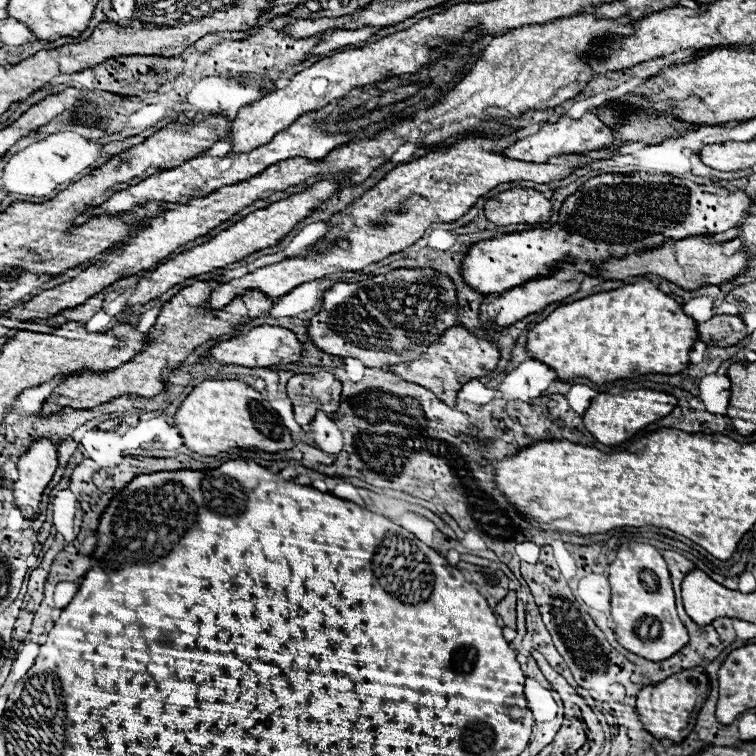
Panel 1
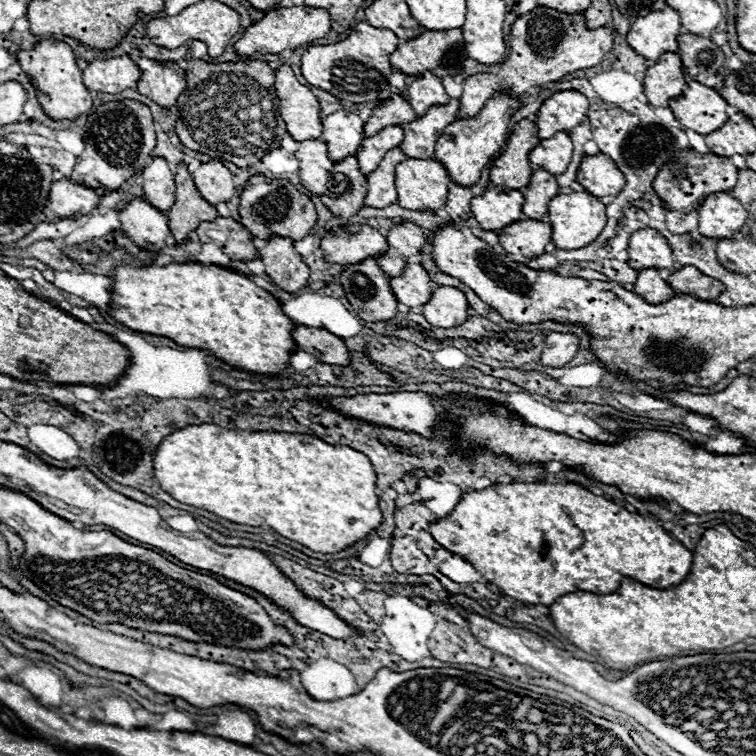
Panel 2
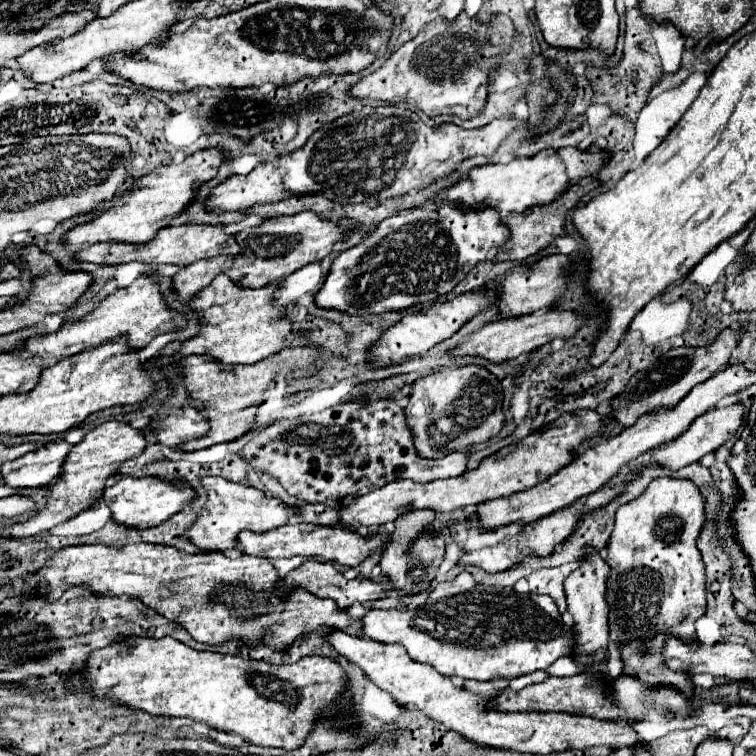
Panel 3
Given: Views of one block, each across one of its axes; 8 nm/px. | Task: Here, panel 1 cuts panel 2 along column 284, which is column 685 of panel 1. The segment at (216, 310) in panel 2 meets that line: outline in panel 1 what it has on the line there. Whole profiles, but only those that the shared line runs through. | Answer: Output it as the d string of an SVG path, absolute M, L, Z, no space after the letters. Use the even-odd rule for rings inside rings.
M642 280L636 284L626 284L618 290L600 292L572 304L556 308L546 320L536 324L526 336L526 350L534 360L550 366L558 380L588 378L594 384L602 386L622 378L634 378L642 374L676 374L688 366L688 354L698 340L696 322L688 318L680 302L660 292L652 282Z

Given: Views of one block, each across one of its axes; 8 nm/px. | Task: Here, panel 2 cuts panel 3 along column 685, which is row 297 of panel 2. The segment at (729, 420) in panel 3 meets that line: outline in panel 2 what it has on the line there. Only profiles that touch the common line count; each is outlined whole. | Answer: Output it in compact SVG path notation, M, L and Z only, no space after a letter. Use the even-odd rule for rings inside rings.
M440 286L434 290L432 300L424 304L424 318L438 328L454 328L468 320L468 300L464 292L452 286Z

